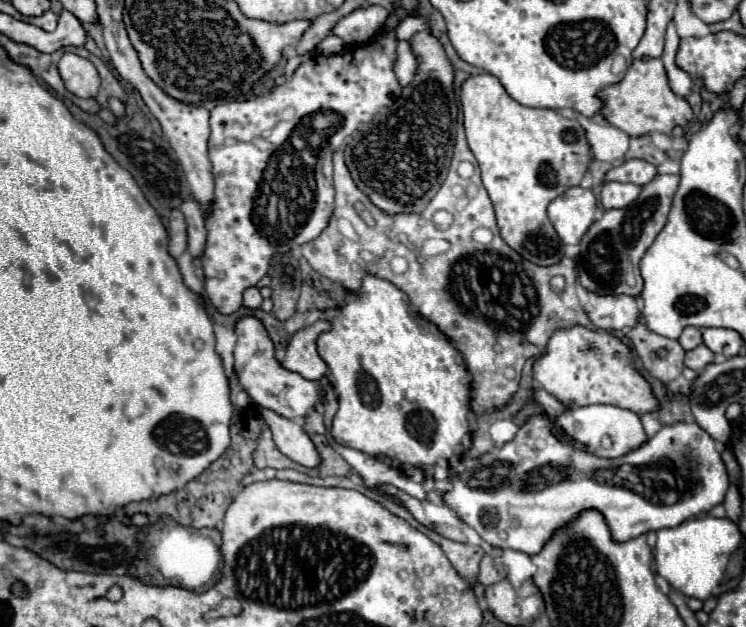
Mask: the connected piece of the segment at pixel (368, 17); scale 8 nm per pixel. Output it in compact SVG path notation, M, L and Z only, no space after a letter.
M381 5L361 7L361 9L355 9L351 15L343 17L335 25L333 33L341 37L347 45L359 45L373 39L375 31L385 23L387 17L389 17L389 11Z

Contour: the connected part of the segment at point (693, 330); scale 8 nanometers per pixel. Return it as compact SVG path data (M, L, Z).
M685 327L685 331L683 331L683 333L681 333L681 337L679 337L679 343L681 343L681 347L683 347L685 351L695 349L697 345L701 345L701 343L703 343L701 329L697 329L697 327Z

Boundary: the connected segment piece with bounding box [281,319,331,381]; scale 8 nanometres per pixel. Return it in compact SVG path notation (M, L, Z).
M321 319L315 321L313 325L299 329L287 343L285 347L285 359L281 361L281 365L289 371L297 371L301 373L305 379L311 381L319 381L325 377L327 365L325 361L319 357L317 353L317 335L323 331L329 331L329 321Z

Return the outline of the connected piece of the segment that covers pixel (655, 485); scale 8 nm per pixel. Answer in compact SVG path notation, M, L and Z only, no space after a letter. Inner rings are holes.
M543 415L529 417L517 431L517 435L503 447L493 449L481 457L481 465L465 469L453 477L453 489L443 493L443 501L451 507L459 519L473 527L481 539L493 547L515 549L527 555L535 555L551 539L553 531L567 525L585 509L599 509L613 533L615 541L629 541L647 531L659 531L665 527L677 527L685 519L707 513L711 507L723 503L729 489L729 475L717 453L713 439L697 423L673 423L665 425L653 439L639 449L619 459L601 459L591 453L573 449L567 441L561 441L551 431L551 423Z

